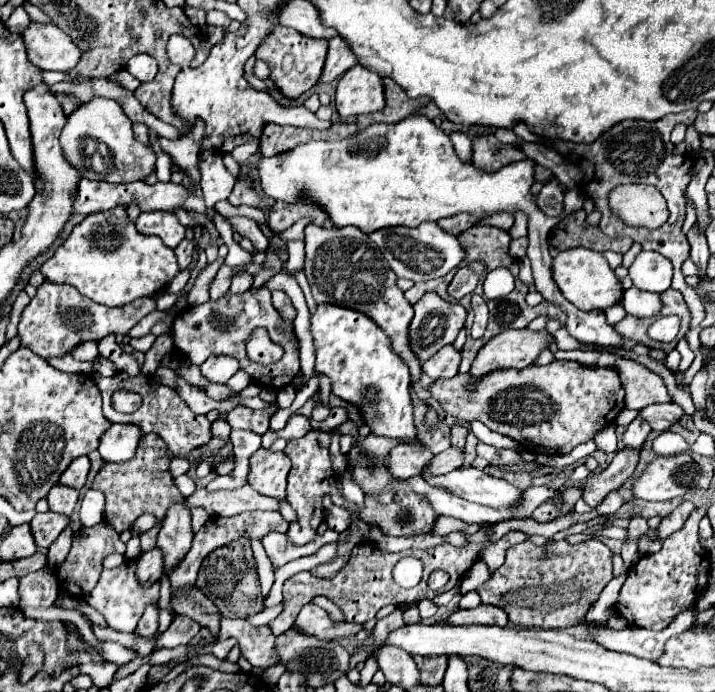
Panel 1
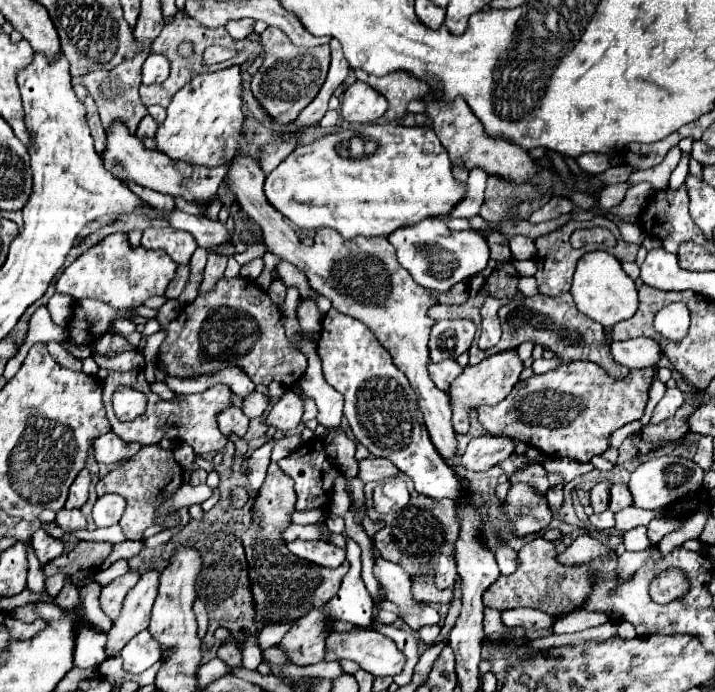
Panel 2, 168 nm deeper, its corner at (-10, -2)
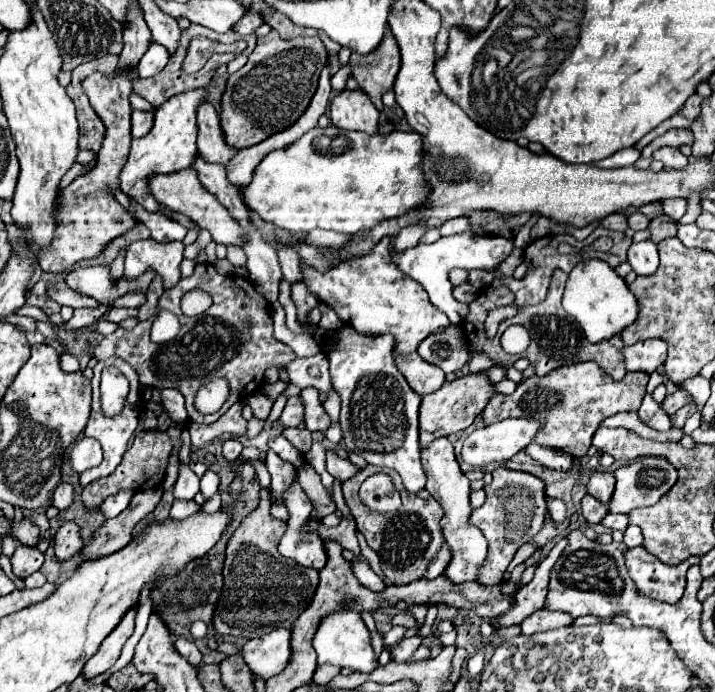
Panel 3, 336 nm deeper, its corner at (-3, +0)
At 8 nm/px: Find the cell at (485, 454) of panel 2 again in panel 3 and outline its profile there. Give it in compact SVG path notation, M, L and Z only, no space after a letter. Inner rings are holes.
M505 419L481 429L475 429L461 449L465 463L485 467L489 463L503 463L527 447L537 433L539 423L529 419Z

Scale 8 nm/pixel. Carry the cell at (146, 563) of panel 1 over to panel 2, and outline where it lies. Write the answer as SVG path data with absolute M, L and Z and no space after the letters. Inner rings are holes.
M154 569L144 573L136 587L126 595L126 603L122 603L122 615L112 621L112 629L106 633L106 657L120 655L124 645L148 627L150 611L158 595L158 575L160 573Z

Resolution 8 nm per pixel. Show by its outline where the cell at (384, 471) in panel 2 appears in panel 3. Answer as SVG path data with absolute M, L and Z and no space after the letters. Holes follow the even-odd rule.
M327 451L327 471L329 471L335 479L339 479L341 483L345 483L345 481L349 481L351 477L355 477L355 475L361 471L361 467L353 465L349 459L337 457L333 451Z

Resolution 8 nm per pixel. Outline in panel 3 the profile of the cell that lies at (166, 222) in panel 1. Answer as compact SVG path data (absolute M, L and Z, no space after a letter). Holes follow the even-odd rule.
M141 239L129 245L127 259L125 259L125 275L137 277L145 269L155 269L157 275L163 277L165 289L175 287L179 281L179 265L183 261L185 245L181 241L167 241L159 243L149 239Z

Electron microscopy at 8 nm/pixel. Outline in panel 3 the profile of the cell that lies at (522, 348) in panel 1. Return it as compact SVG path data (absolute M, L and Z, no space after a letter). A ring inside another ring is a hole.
M487 371L469 373L469 375L457 377L453 381L445 381L443 387L439 387L437 391L425 395L423 401L421 401L421 409L419 409L421 447L429 445L437 437L451 435L451 433L467 429L475 421L475 417L483 411L483 407L489 403L489 399L493 395L495 395L495 385L491 383Z

